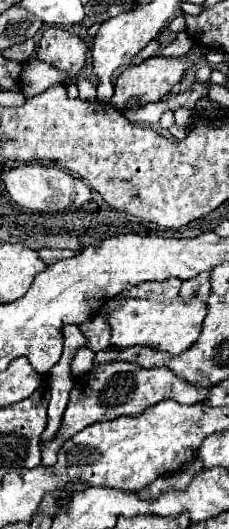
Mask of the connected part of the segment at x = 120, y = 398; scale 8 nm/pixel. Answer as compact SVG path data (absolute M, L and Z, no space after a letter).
M109 361L109 363L97 363L89 373L79 377L75 381L75 387L71 389L69 395L69 405L63 415L61 429L53 441L47 441L43 445L43 465L53 465L57 451L61 445L73 437L75 433L83 431L87 425L93 425L97 421L111 421L121 415L139 415L147 407L163 401L163 399L175 399L183 405L193 405L209 397L211 387L201 387L201 385L189 385L189 381L177 377L173 371L167 367L137 367L129 361Z

